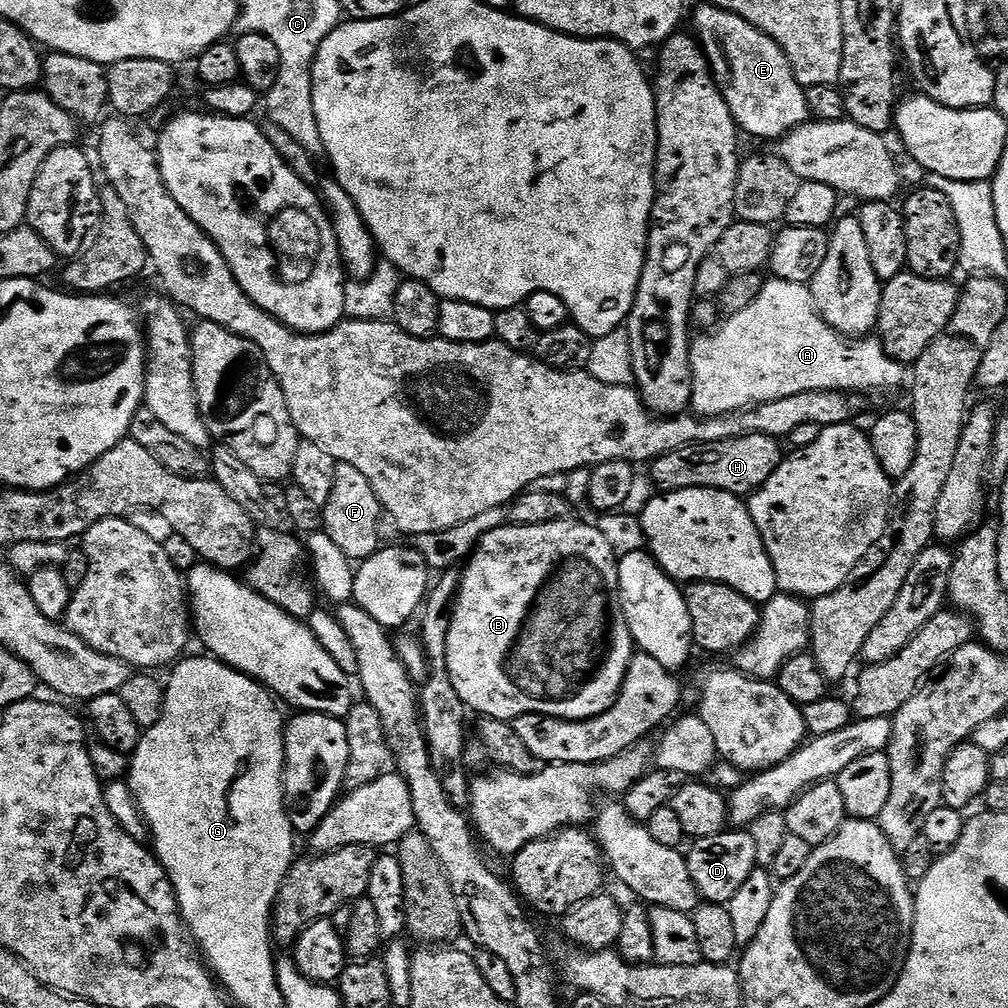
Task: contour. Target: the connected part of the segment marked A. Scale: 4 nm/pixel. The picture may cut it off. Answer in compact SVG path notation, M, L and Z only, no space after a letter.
M775 278L765 283L762 294L758 294L758 298L754 298L754 302L750 302L742 314L734 314L715 330L700 334L697 340L695 337L690 347L694 382L691 411L701 418L741 412L744 408L753 408L762 402L774 402L790 398L790 394L806 394L810 390L869 394L892 392L906 384L905 365L890 358L879 339L840 335L820 317L809 285L782 282Z

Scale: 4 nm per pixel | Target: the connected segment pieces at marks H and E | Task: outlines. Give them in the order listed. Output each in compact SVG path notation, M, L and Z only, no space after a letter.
M746 434L742 438L726 438L722 442L709 444L687 444L651 461L652 484L657 493L713 488L729 492L731 496L747 498L758 491L783 462L786 452L780 449L780 444L777 437L766 434Z
M710 2L697 8L694 26L712 76L726 98L737 127L745 135L777 140L809 121L811 112L807 91L798 82L784 48L765 32L740 15L727 8L715 7Z

